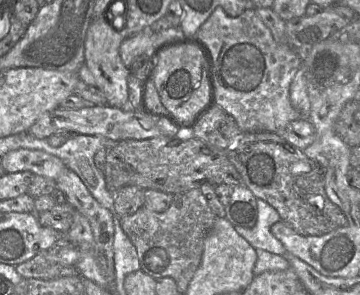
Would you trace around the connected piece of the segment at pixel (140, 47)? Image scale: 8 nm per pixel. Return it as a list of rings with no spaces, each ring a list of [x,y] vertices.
[[[150,27],[145,28],[140,33],[123,40],[119,48],[122,61],[125,66],[130,68],[138,56],[149,55],[156,45],[179,35],[181,35],[179,27],[171,27],[162,32],[155,32]]]

